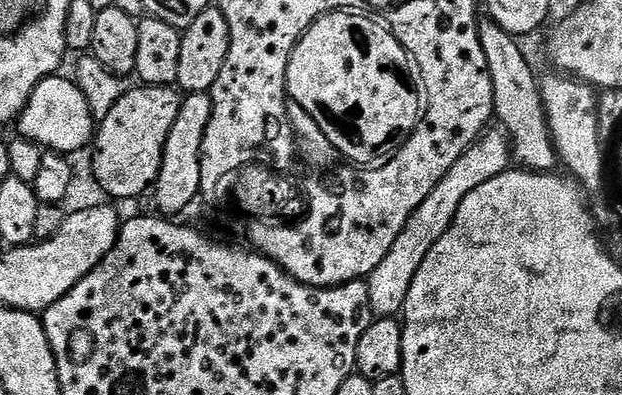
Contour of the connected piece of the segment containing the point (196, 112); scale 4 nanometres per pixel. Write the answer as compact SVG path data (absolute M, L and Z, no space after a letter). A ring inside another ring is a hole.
M210 91L193 92L182 97L177 110L177 122L173 122L173 130L169 130L169 138L165 138L165 150L161 158L161 170L157 174L153 185L155 192L155 204L160 213L167 218L178 217L178 212L183 212L196 199L200 199L202 193L201 184L201 154L202 142L205 137L206 126L209 124L210 115L213 114L213 102Z

